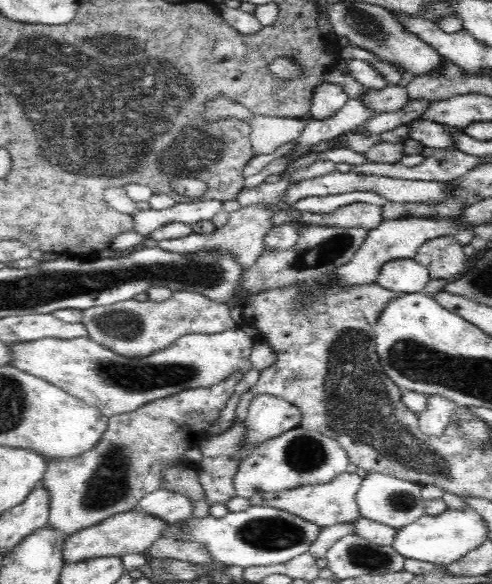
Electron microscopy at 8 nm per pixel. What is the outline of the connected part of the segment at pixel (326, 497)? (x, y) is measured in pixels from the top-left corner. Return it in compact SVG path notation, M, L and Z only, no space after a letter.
M343 472L331 482L325 484L301 486L277 492L264 492L255 494L250 500L254 506L269 506L276 510L296 515L307 522L316 524L319 528L333 526L333 524L355 523L361 519L356 502L357 490L361 489L364 478L356 473Z

